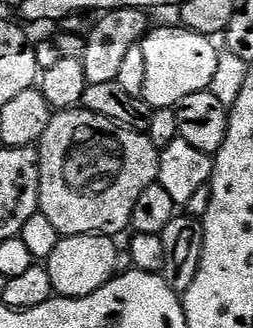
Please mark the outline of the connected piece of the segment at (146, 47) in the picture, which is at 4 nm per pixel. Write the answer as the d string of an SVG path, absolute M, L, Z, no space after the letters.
M150 28L141 42L143 64L147 66L147 79L143 79L141 97L154 111L172 110L183 99L187 99L187 95L206 92L215 79L219 49L213 46L214 42L190 29L176 28Z

